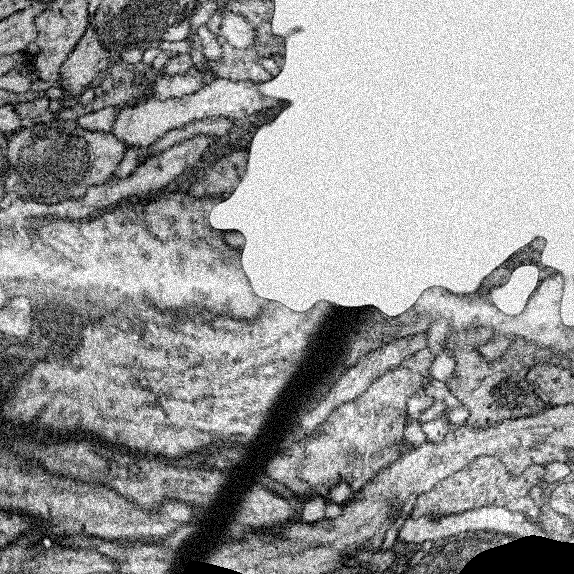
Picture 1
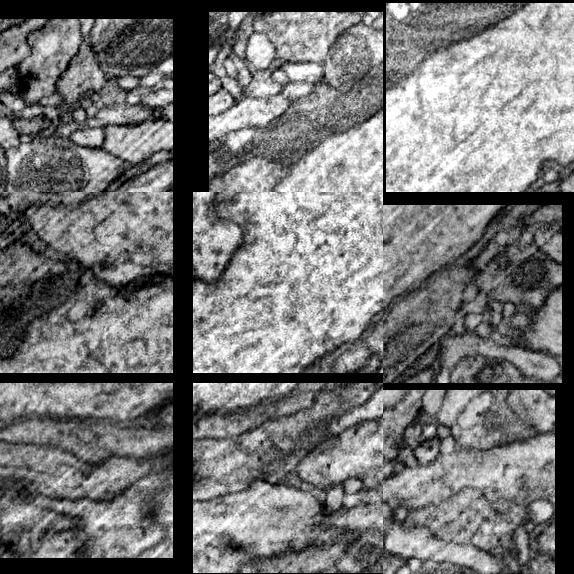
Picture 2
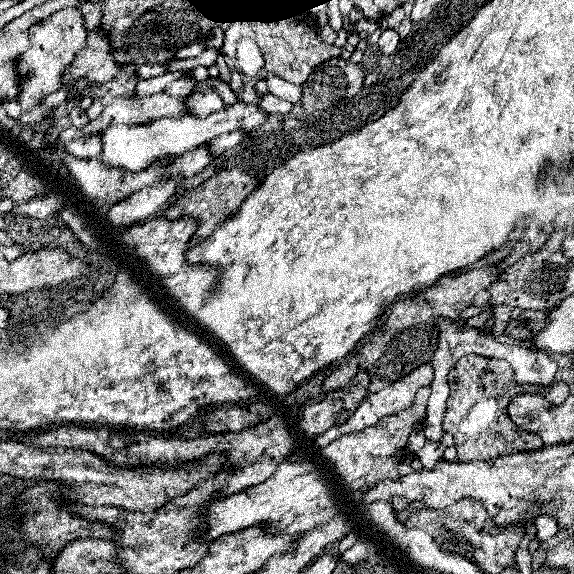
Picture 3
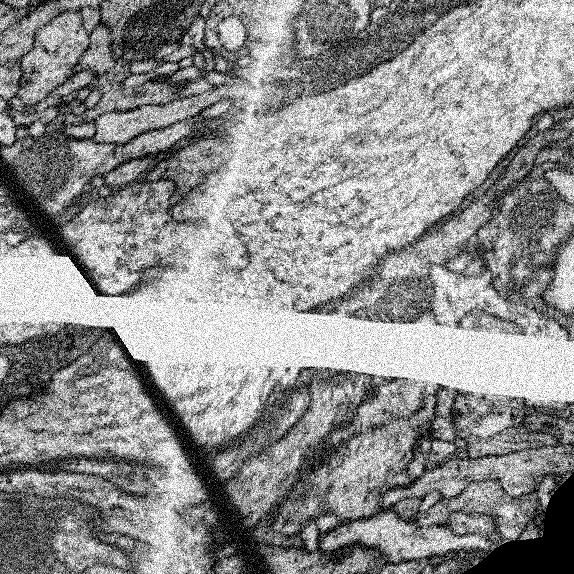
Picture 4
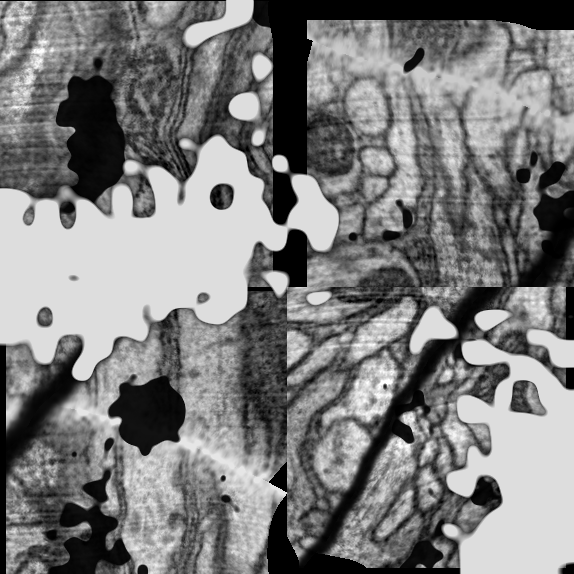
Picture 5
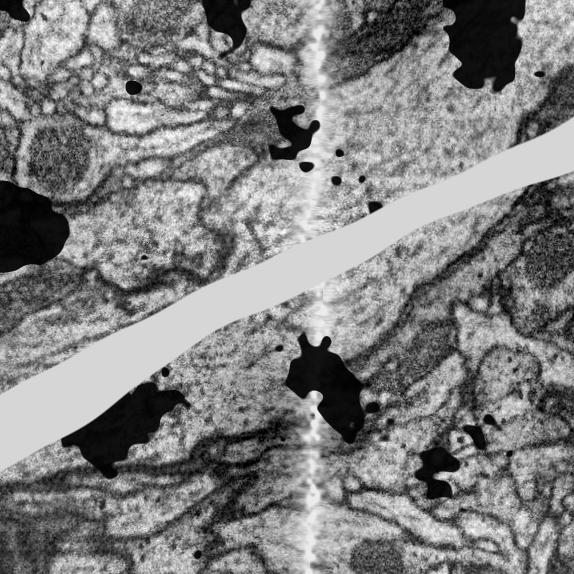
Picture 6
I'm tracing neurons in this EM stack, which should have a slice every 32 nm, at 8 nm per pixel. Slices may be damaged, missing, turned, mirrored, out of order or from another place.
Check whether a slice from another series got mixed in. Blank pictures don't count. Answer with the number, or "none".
5

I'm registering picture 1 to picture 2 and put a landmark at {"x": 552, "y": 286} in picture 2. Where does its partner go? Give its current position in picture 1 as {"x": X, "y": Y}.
{"x": 544, "y": 275}

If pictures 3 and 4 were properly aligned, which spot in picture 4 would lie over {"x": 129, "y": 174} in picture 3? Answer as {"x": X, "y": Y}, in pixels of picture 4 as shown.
{"x": 118, "y": 148}

